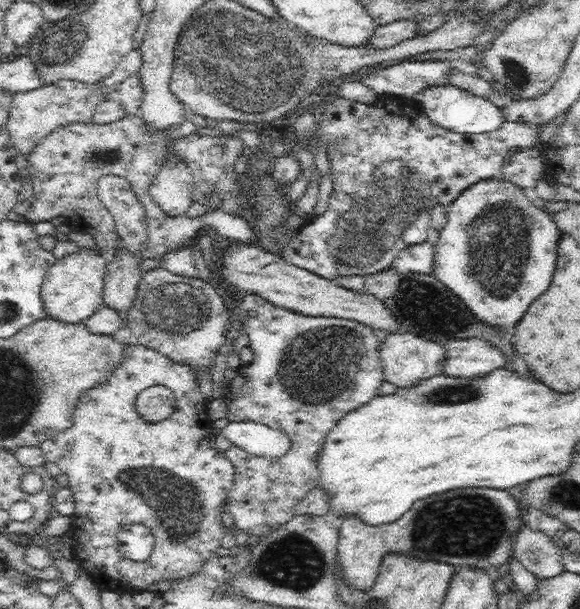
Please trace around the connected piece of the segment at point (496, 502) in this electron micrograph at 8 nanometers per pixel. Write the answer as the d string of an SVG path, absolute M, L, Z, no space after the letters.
M466 487L466 489L450 489L446 493L434 493L430 497L424 497L420 501L414 501L410 511L404 513L398 521L384 523L366 523L355 513L341 513L340 528L337 530L338 545L336 559L343 566L344 580L356 589L363 592L370 589L378 573L380 559L390 549L401 549L411 553L414 557L422 559L434 559L443 561L458 568L466 569L500 569L506 565L513 556L515 539L518 532L524 526L524 513L518 506L519 500L504 491L504 489L492 489L492 487Z

